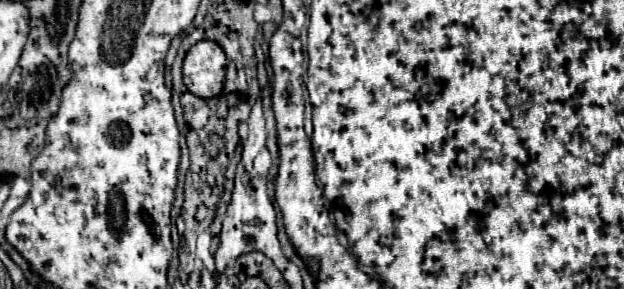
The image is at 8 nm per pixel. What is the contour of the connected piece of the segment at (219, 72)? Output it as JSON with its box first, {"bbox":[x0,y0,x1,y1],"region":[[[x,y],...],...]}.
{"bbox":[183,41,225,99],"region":[[[199,41],[185,55],[183,83],[193,95],[213,99],[223,91],[225,65],[225,53],[215,41]]]}

